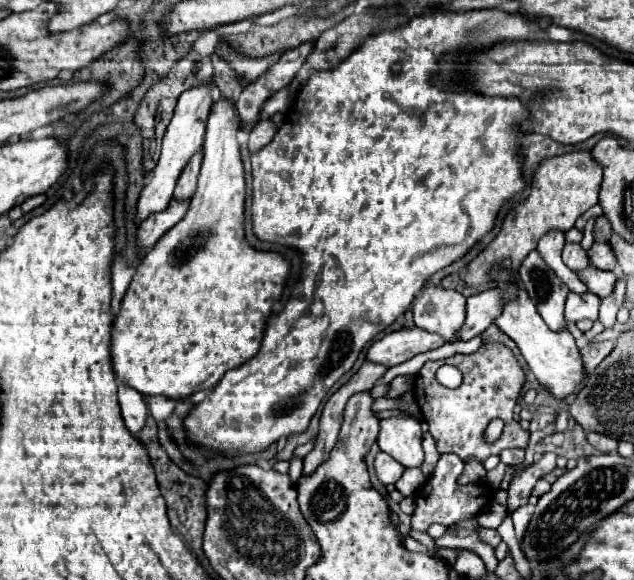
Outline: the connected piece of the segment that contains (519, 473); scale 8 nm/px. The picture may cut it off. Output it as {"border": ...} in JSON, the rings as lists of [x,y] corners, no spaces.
{"border":[[[552,452],[544,454],[538,462],[530,464],[530,466],[514,468],[514,476],[512,476],[512,482],[508,488],[508,512],[526,504],[536,480],[542,478],[544,474],[552,472],[554,468],[556,468],[556,454],[552,454]]]}

